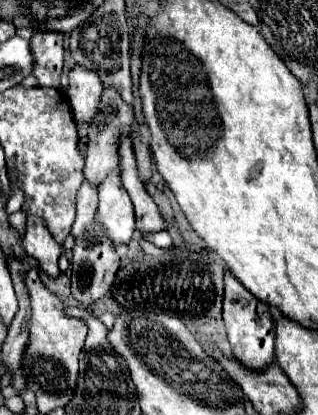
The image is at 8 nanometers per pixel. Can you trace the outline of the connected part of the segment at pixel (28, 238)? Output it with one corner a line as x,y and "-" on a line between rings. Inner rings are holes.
34,215
28,217
26,235
24,235
22,245
30,257
40,261
40,269
48,277
56,279
60,275
58,259
64,249
60,243
56,243
56,239
52,239
52,233
48,231
48,225
44,225
42,219
36,219

